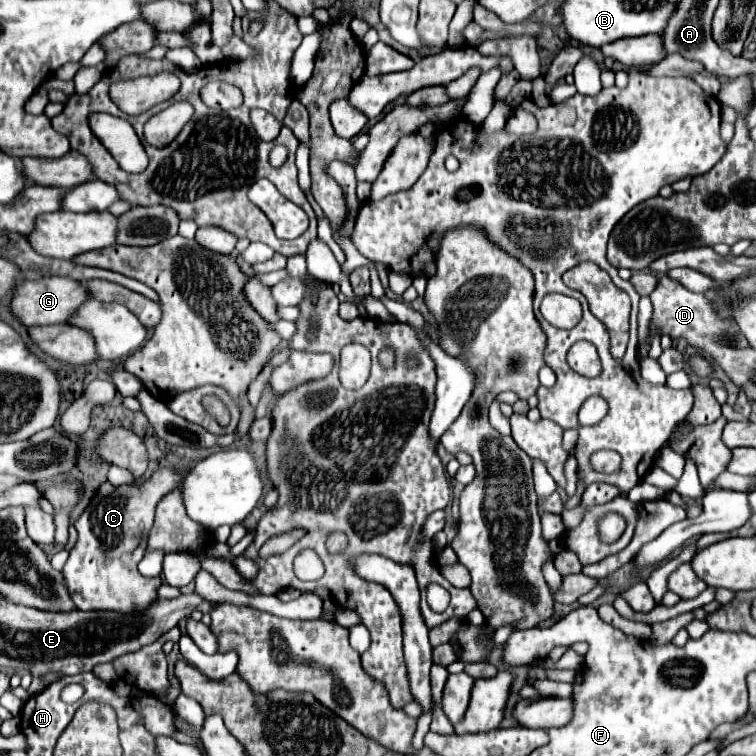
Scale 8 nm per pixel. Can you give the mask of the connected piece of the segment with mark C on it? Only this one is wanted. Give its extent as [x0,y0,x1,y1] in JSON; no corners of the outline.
[62,469,182,611]

